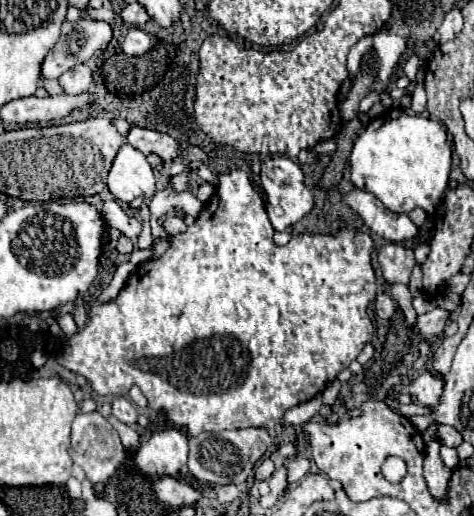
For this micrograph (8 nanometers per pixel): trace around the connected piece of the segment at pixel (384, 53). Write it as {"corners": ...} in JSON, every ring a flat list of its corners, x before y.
{"corners":[[379,31,373,35,373,49,381,59,381,67,379,67,379,79,383,83,389,83,391,73,395,71,401,55,405,53,405,39,401,35,393,35,387,31]]}

